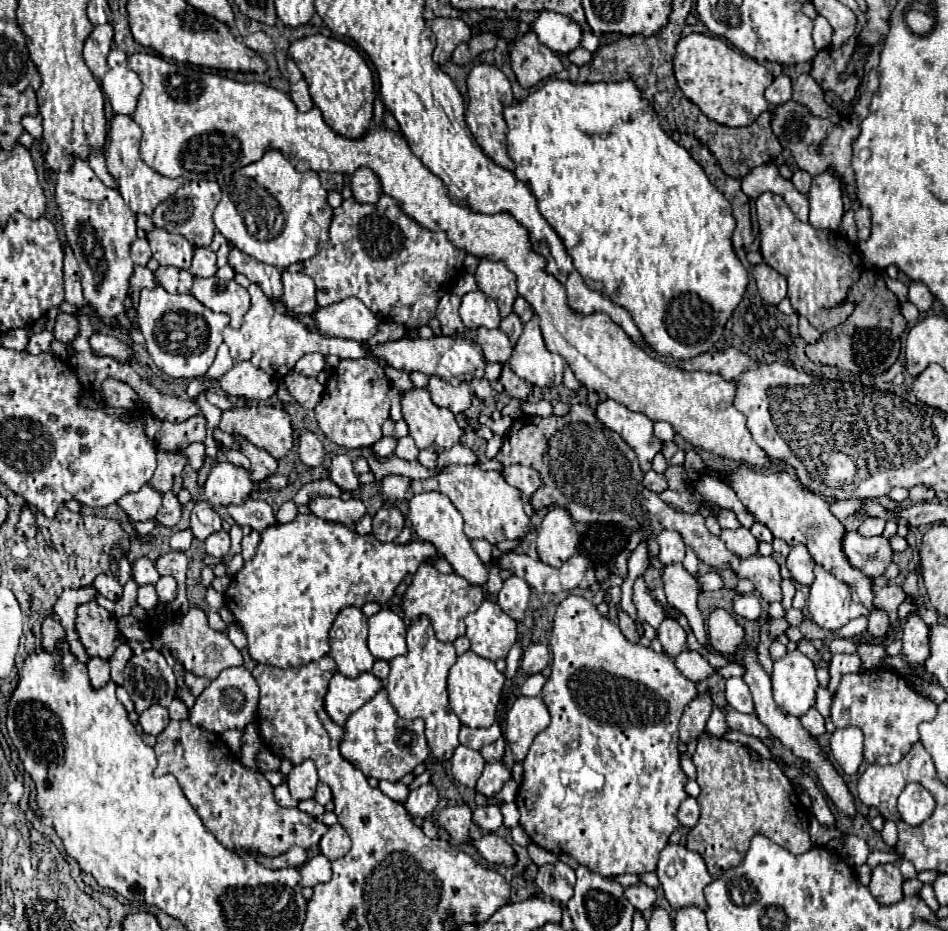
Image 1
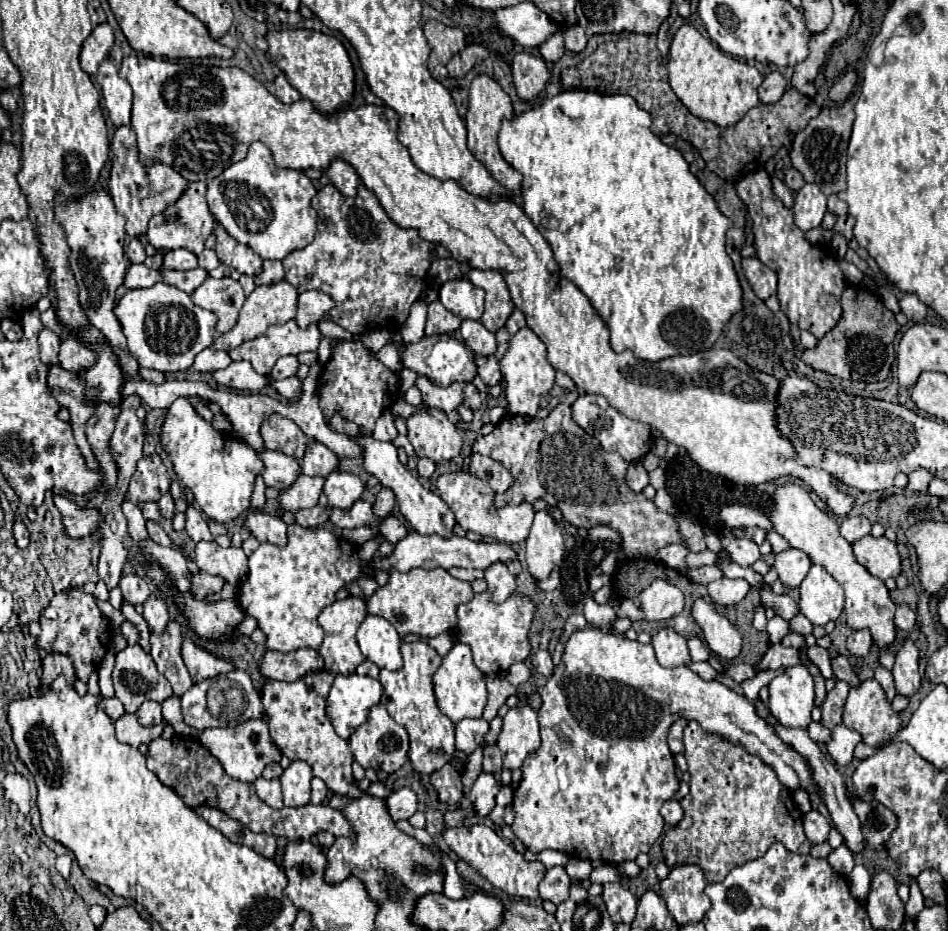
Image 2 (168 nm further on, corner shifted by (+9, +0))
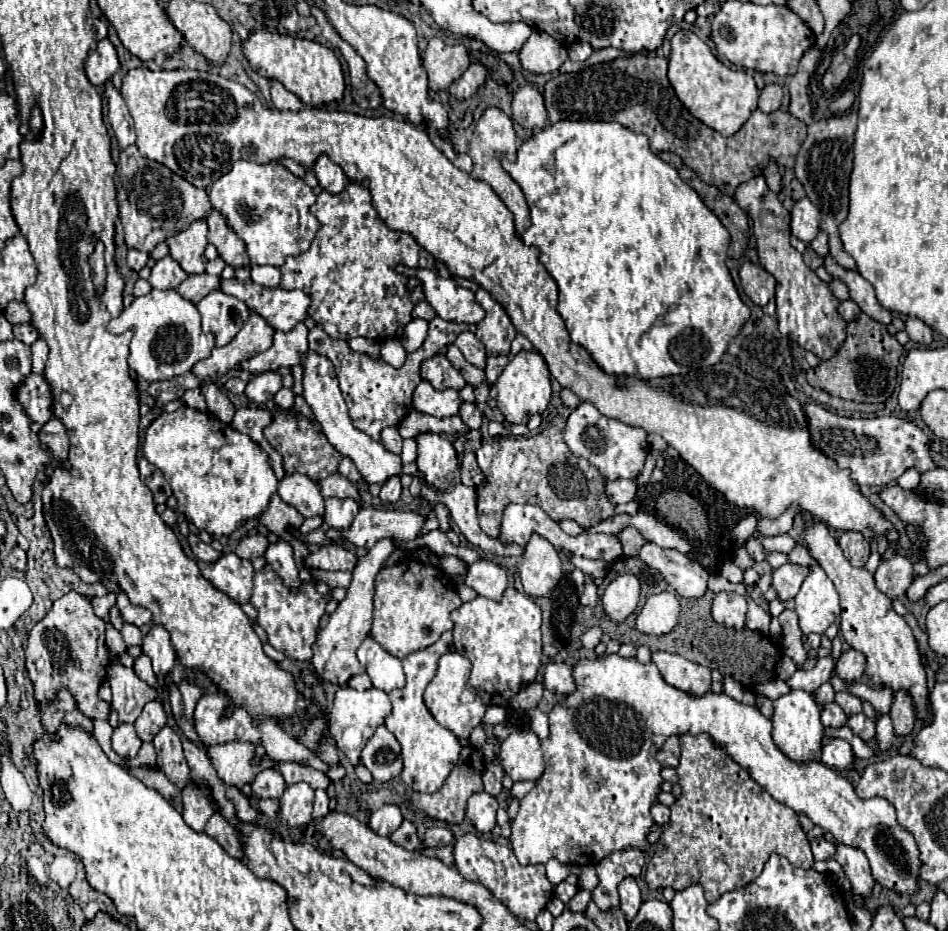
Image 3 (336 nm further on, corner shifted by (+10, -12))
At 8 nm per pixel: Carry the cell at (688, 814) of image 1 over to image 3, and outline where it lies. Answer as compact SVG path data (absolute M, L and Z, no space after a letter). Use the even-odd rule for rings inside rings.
M660 802L652 804L650 812L652 812L654 822L656 822L656 824L660 824L660 826L662 826L662 824L666 824L666 822L670 820L670 808L668 808L668 806L664 806L664 804L660 804Z

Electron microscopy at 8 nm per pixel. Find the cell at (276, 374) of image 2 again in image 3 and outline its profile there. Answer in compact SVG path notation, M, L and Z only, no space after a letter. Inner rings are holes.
M264 372L256 376L252 382L248 382L244 394L248 396L248 400L256 404L264 404L272 400L280 388L282 388L282 376L276 372Z

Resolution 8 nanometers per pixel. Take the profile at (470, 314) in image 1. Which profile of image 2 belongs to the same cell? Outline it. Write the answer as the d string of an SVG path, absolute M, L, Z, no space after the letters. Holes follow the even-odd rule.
M467 278L445 282L439 290L441 304L461 320L479 320L483 316L485 292L473 286Z

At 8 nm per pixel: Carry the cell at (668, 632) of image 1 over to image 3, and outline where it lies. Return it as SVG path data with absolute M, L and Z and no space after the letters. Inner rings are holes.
M654 652L652 662L658 666L662 678L670 686L692 696L704 696L706 692L712 692L710 668L670 652Z

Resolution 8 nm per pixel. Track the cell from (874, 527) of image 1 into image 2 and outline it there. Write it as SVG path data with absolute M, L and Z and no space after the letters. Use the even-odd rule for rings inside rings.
M849 516L841 522L841 536L847 542L855 542L871 532L871 522L865 516Z

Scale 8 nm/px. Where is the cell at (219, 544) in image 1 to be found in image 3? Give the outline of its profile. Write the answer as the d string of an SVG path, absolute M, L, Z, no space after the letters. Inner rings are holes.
M222 554L220 560L212 564L198 562L204 578L208 578L218 590L228 594L234 602L246 604L252 596L254 568L250 560L242 560L236 554Z

